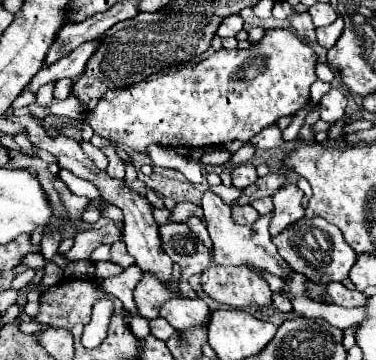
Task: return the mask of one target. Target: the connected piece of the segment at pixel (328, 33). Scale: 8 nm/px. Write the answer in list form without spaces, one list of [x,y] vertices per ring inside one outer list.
[[[337,17],[331,25],[325,25],[325,27],[319,27],[317,29],[317,41],[321,47],[325,49],[331,49],[335,45],[335,39],[341,35],[343,31],[343,19]]]

